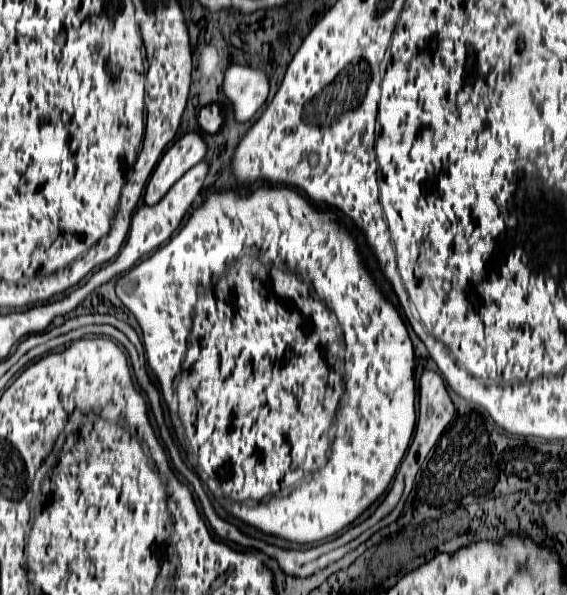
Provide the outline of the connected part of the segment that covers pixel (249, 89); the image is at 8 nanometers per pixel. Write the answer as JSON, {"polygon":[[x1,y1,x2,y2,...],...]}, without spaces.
{"polygon":[[230,65,224,77,224,95,230,99,238,121,250,121,268,99,268,77,252,67]]}

